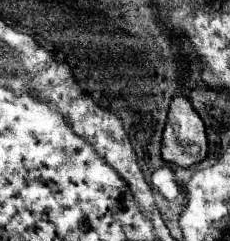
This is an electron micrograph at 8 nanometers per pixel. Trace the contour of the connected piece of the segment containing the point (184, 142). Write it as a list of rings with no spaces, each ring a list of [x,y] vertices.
[[[175,93],[171,101],[161,155],[167,163],[179,167],[191,167],[207,157],[205,125],[183,93]]]

